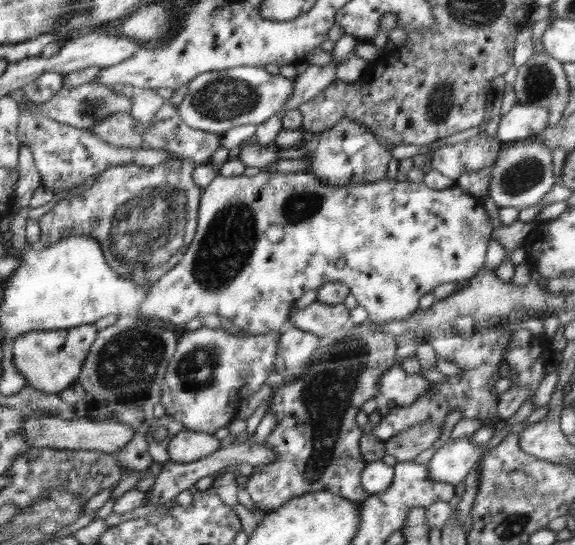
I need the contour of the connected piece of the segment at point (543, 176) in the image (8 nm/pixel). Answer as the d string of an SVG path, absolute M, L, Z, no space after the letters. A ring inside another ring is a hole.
M535 139L517 140L516 142L504 142L497 159L492 163L492 175L489 183L489 195L487 199L498 208L516 208L524 210L534 208L556 183L553 170L553 154L548 146Z

